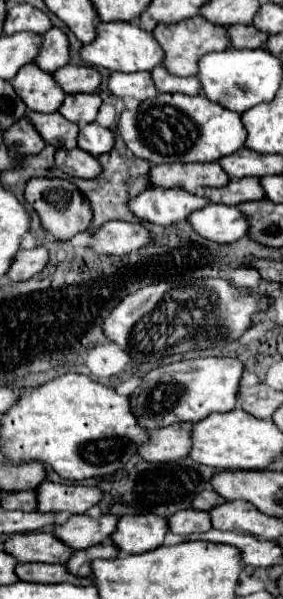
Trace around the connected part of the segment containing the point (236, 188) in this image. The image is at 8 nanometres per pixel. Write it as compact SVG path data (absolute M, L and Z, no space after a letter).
M239 178L239 180L231 180L223 188L205 188L203 194L207 194L209 202L213 202L213 204L219 202L219 204L237 206L241 202L261 200L263 188L259 184L259 178Z

